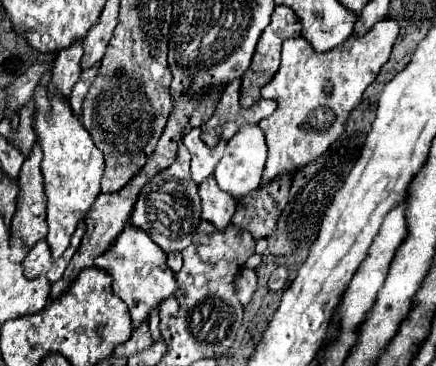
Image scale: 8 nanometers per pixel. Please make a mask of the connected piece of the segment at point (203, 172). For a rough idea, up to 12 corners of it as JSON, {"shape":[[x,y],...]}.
{"shape":[[200,128],[184,136],[192,154],[192,180],[200,184],[214,172],[226,142],[208,148],[200,140]]}

